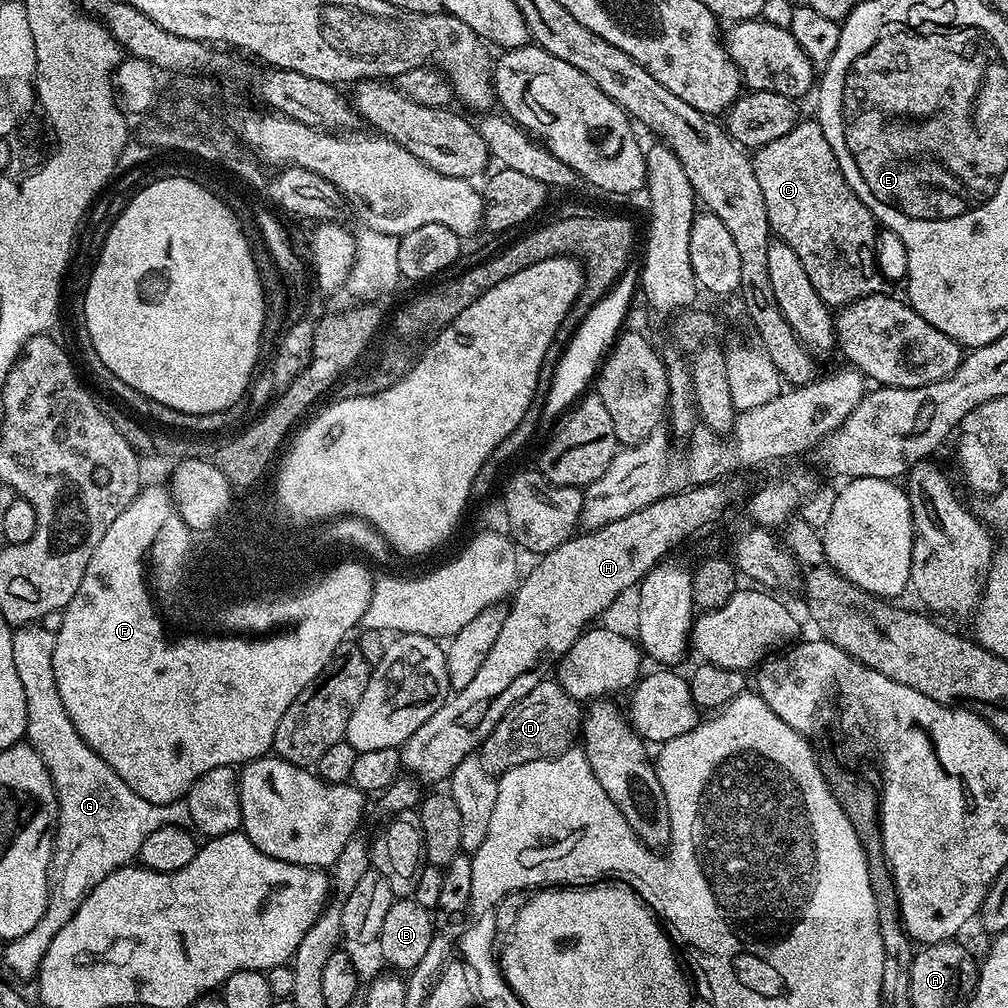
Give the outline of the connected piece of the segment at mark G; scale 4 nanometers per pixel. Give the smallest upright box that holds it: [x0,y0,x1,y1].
[3,626,188,980]

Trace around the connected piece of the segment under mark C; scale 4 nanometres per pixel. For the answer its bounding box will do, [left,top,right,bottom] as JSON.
[752,119,885,310]

